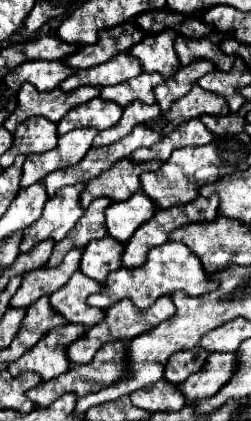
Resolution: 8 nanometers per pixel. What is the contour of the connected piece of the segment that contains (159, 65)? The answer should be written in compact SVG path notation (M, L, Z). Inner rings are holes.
M161 31L161 35L145 35L135 47L129 49L133 59L139 59L145 73L161 73L163 79L169 79L179 69L179 59L173 49L177 33Z

